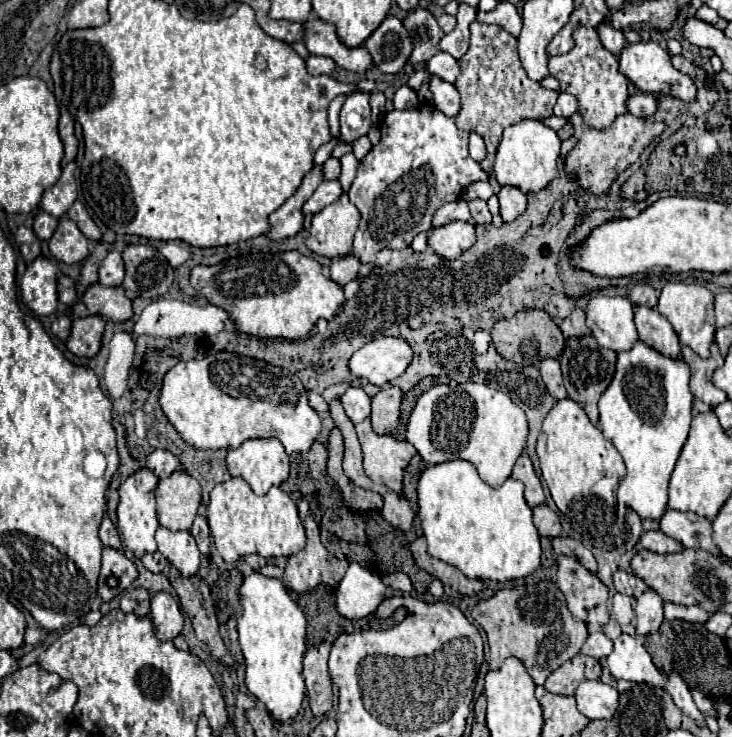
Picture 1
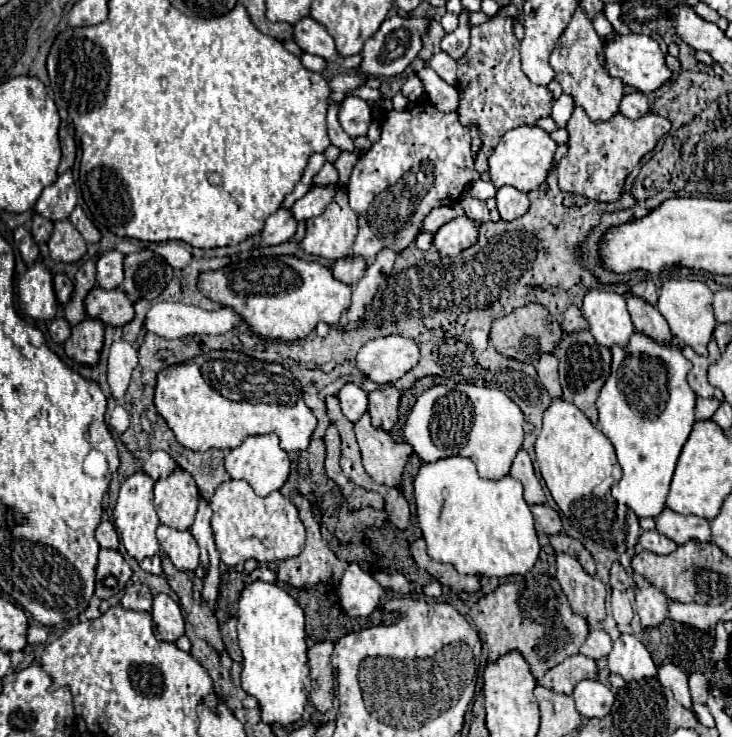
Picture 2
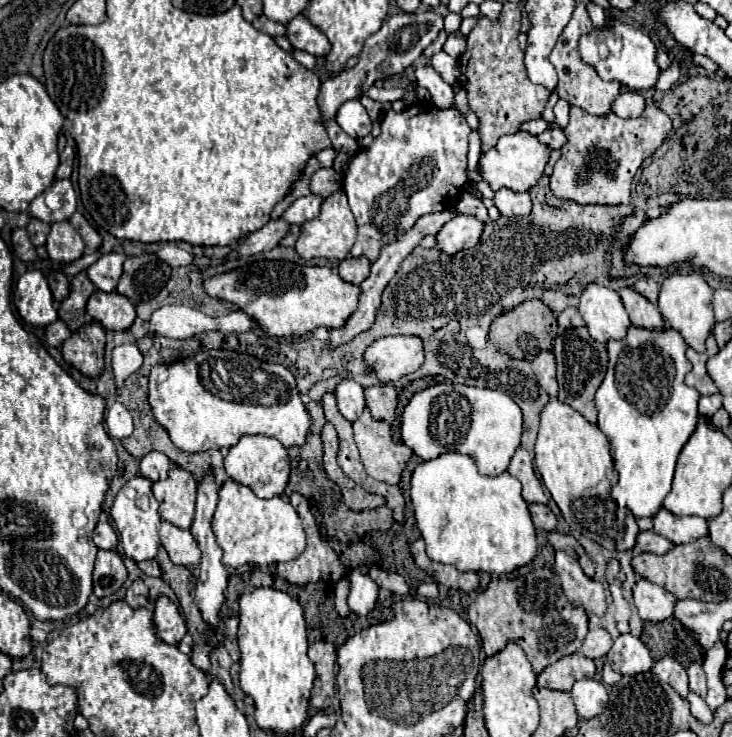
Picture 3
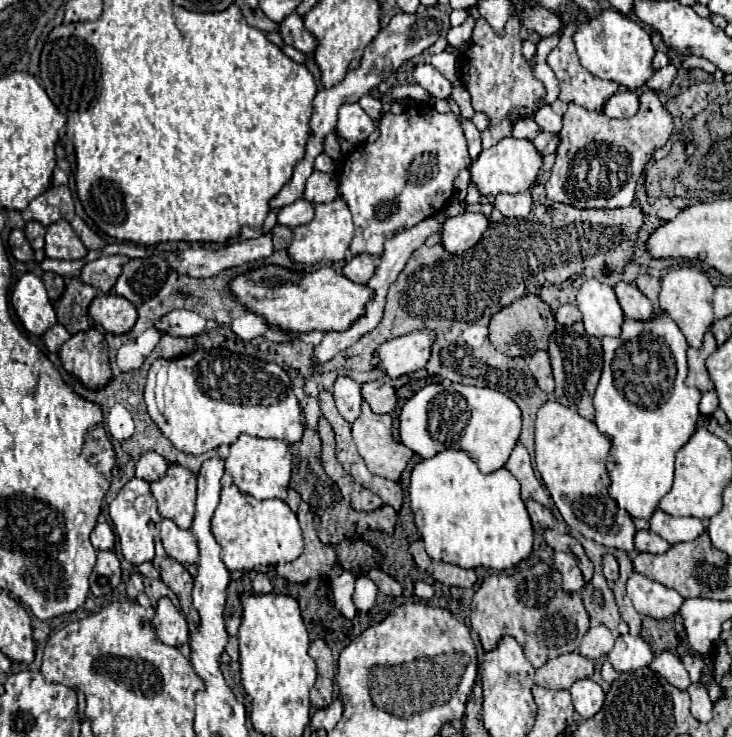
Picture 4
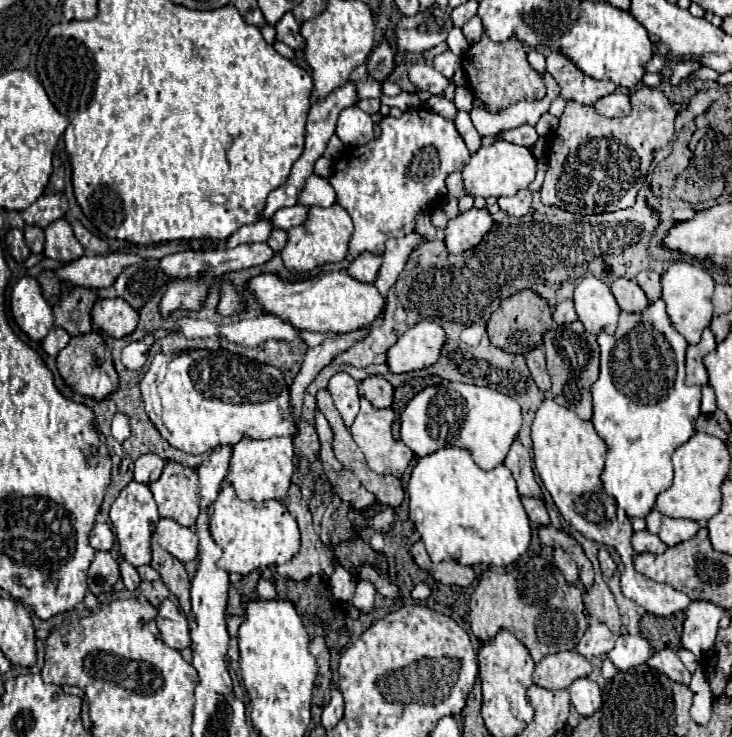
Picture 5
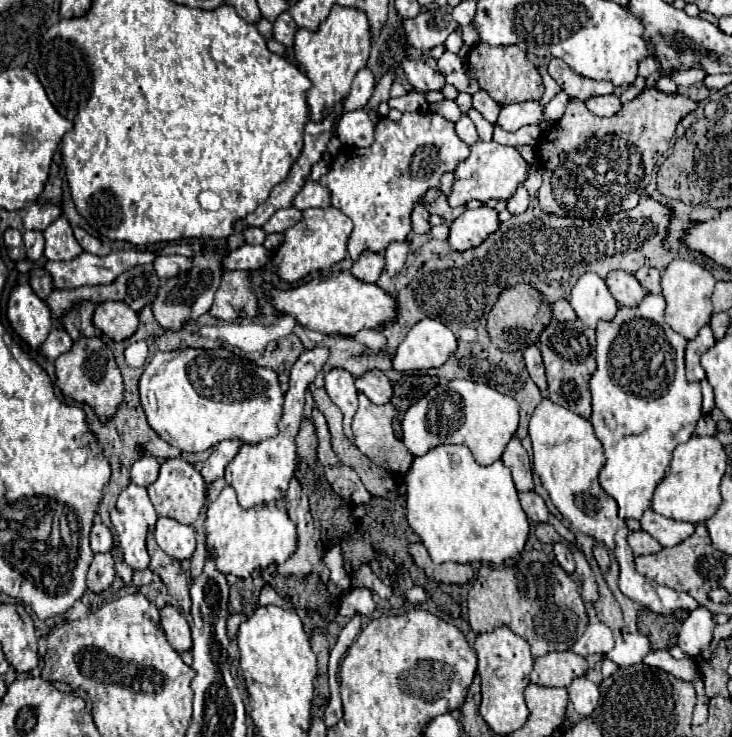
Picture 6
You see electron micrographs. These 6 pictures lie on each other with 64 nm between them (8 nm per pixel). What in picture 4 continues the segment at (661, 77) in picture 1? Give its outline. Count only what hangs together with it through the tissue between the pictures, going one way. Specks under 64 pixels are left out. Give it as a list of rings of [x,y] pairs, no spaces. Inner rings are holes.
[[[578,10],[574,16],[578,20],[578,30],[574,34],[576,52],[586,70],[598,78],[618,82],[628,90],[642,88],[654,76],[654,46],[650,34],[640,24],[616,10],[602,10],[600,18],[590,18],[584,10]]]

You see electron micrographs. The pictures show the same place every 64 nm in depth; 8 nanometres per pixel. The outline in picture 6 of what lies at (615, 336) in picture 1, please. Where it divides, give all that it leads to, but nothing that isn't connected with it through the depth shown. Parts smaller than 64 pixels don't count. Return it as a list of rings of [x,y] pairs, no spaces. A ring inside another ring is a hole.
[[[592,272],[580,276],[576,286],[572,288],[570,304],[576,316],[590,328],[596,328],[600,320],[614,320],[618,312],[618,304],[612,298],[606,282]]]

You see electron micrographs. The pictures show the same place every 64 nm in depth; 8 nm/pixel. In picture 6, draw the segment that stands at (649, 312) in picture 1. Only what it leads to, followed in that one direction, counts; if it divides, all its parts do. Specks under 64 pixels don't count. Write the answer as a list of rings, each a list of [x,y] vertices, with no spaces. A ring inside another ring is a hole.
[[[622,270],[612,272],[606,280],[606,286],[610,288],[610,292],[612,292],[614,300],[618,302],[618,306],[636,306],[646,296],[640,282],[632,274],[626,274]]]

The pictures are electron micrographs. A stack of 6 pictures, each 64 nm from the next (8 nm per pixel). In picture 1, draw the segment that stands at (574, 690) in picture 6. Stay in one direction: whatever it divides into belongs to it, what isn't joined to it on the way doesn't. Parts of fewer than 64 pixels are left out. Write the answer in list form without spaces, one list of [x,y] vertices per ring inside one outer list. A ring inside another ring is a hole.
[[[584,680],[576,690],[578,710],[590,720],[610,720],[618,708],[618,690],[600,680]]]

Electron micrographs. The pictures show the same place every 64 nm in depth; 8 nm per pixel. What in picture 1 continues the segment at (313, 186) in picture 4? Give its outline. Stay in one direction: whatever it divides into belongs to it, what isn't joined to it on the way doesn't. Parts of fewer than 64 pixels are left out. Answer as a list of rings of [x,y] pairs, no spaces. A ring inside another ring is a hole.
[[[330,156],[326,162],[324,162],[324,178],[326,180],[336,180],[340,176],[340,160]]]

